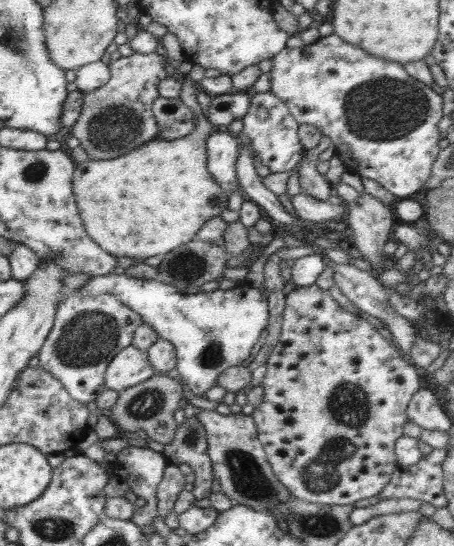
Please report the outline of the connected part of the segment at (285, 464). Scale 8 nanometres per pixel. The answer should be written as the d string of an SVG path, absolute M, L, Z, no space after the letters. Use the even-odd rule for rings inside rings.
M316 285L297 286L295 290L286 295L280 337L273 347L266 365L267 372L261 383L264 388L263 402L254 408L251 417L258 430L258 439L266 452L266 459L269 461L277 480L287 488L293 497L324 505L353 505L357 500L371 498L371 496L379 494L399 467L394 453L396 440L403 434L403 428L408 422L406 410L409 401L421 388L421 380L423 379L415 370L415 365L395 345L391 345L391 341L385 339L371 323L360 317L359 314L346 311L331 297L328 290L323 290Z

